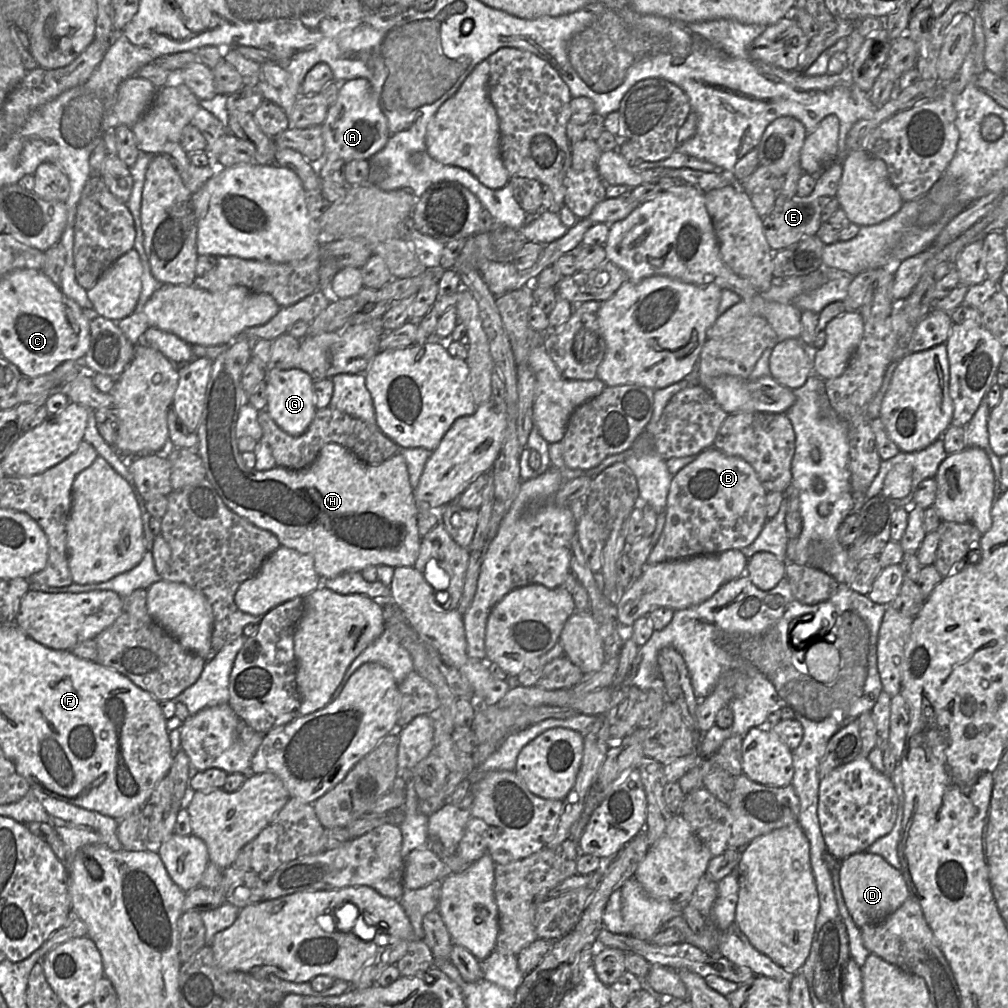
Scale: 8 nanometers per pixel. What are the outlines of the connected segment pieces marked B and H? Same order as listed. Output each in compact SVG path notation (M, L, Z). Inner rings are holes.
M708 448L672 478L660 538L646 565L702 555L742 550L759 535L768 520L767 491L744 459Z
M243 336L232 341L228 349L213 360L205 406L196 431L196 451L202 458L206 478L223 503L256 527L273 533L281 546L312 556L315 571L321 579L332 579L351 571L361 572L368 566L414 567L421 542L418 532L419 510L414 499L414 489L409 482L407 464L401 453L396 453L381 464L370 465L347 448L328 443L322 447L311 465L300 470L275 466L269 470L257 471L245 466L235 431L240 408L248 402L241 377L250 359L248 339Z

